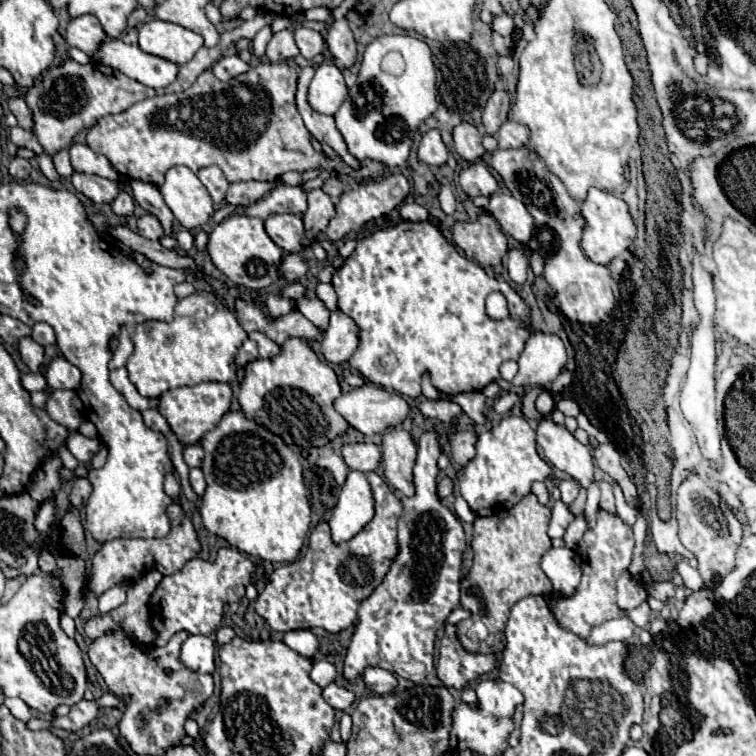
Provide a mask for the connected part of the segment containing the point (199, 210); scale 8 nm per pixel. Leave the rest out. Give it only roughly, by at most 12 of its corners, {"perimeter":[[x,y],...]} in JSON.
{"perimeter":[[170,167],[160,189],[182,227],[210,221],[212,199],[188,167]]}

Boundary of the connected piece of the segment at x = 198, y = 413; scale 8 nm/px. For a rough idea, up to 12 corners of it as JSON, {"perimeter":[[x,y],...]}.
{"perimeter":[[206,381],[158,397],[182,445],[198,443],[230,409],[228,383]]}

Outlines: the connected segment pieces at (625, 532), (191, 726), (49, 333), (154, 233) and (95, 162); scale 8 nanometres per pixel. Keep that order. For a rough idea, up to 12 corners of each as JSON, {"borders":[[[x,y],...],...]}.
{"borders":[[[598,511],[578,543],[580,589],[552,609],[586,639],[592,627],[629,614],[616,605],[632,527]],[[194,719],[186,721],[186,733],[200,751],[210,755]],[[48,323],[32,327],[32,339],[40,345],[56,341]],[[154,215],[138,219],[138,233],[160,241],[162,225]],[[72,143],[68,149],[74,171],[94,173],[118,181],[104,155],[88,145]]]}

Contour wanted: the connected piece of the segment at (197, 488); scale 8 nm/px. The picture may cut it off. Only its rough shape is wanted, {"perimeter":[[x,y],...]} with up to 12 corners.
{"perimeter":[[190,469],[190,485],[196,495],[206,489],[202,471]]}

